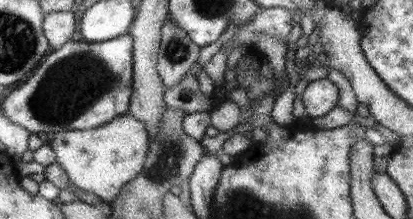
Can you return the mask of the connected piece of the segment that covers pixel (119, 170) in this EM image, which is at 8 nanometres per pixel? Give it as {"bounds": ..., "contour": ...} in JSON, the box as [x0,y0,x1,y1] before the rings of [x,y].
{"bounds":[49,113,149,203],"contour":[[[126,113],[115,116],[97,128],[54,133],[49,145],[55,153],[55,162],[63,169],[71,184],[109,203],[121,193],[125,183],[141,172],[148,144],[149,138],[143,123]]]}

